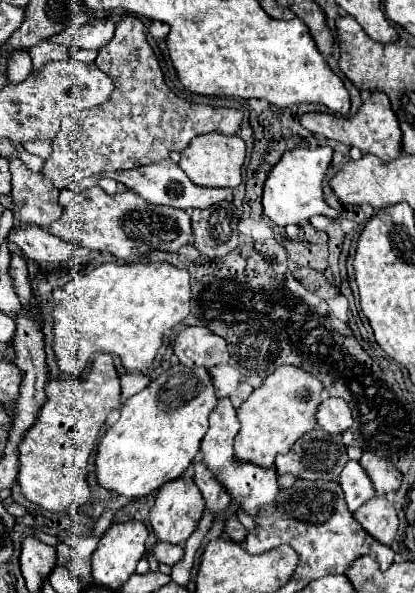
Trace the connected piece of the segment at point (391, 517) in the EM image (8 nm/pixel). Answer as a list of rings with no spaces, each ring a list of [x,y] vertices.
[[[372,497],[366,501],[358,511],[354,511],[356,521],[384,545],[390,545],[398,531],[398,515],[390,499],[386,497]]]

